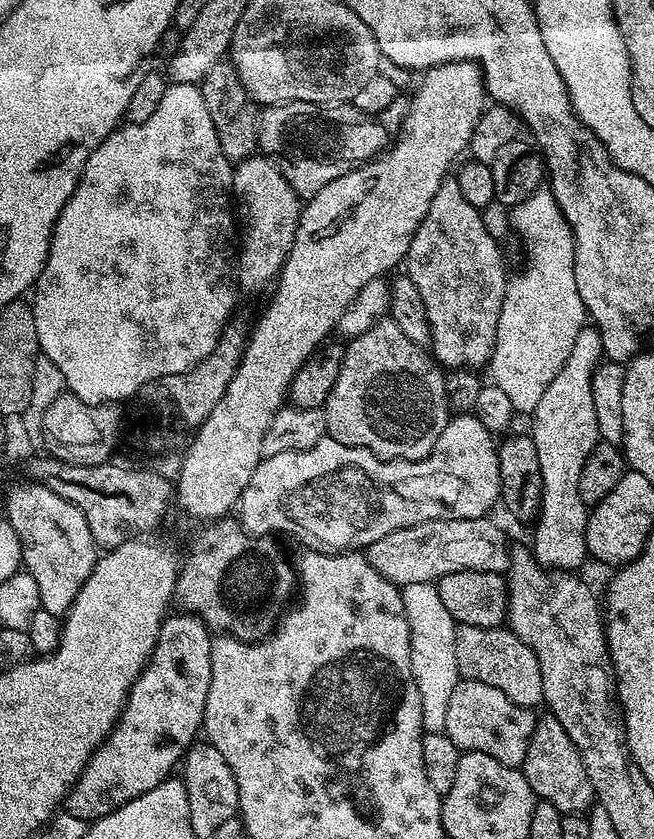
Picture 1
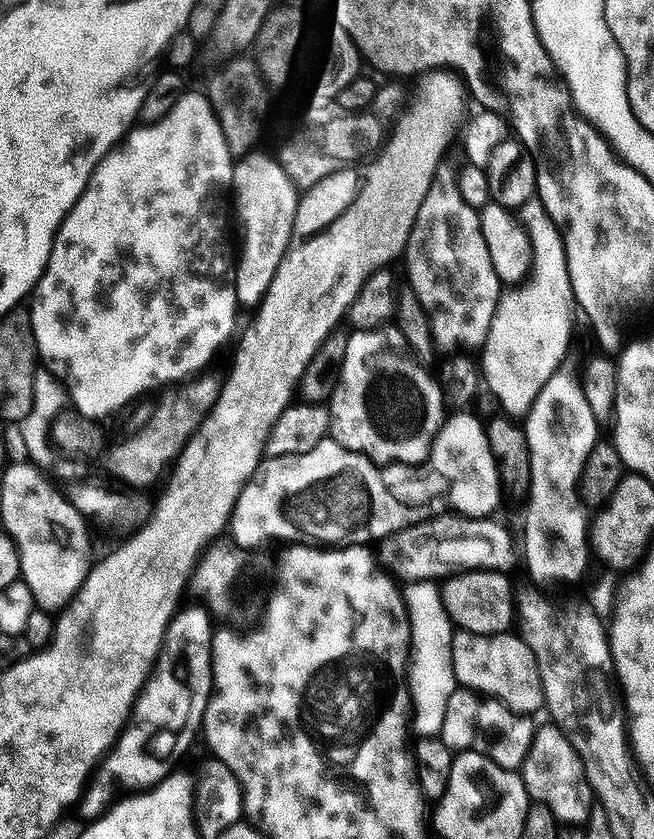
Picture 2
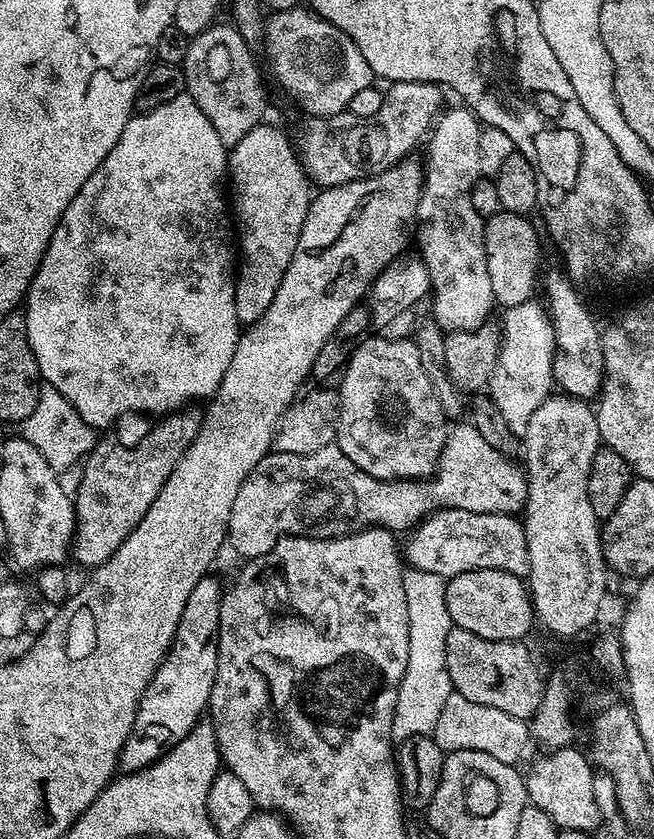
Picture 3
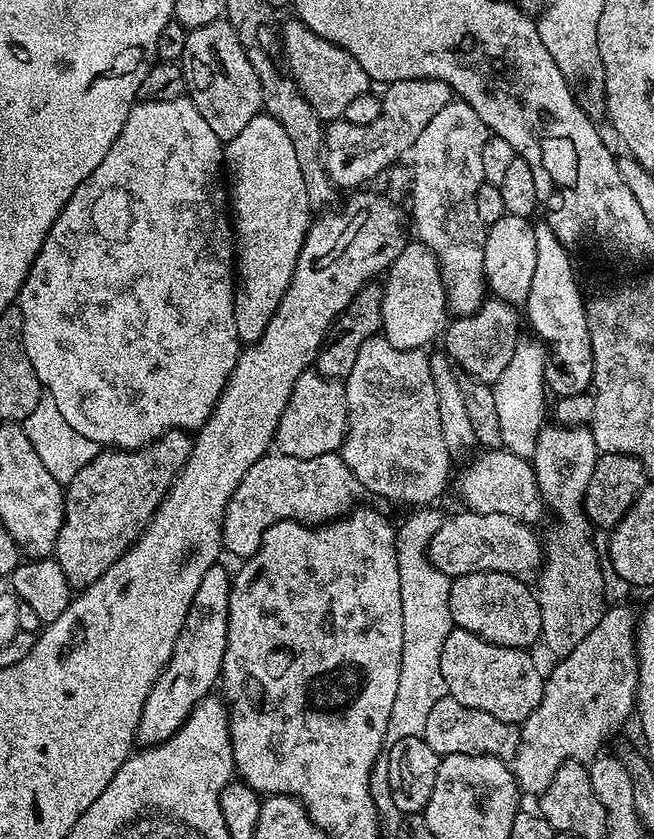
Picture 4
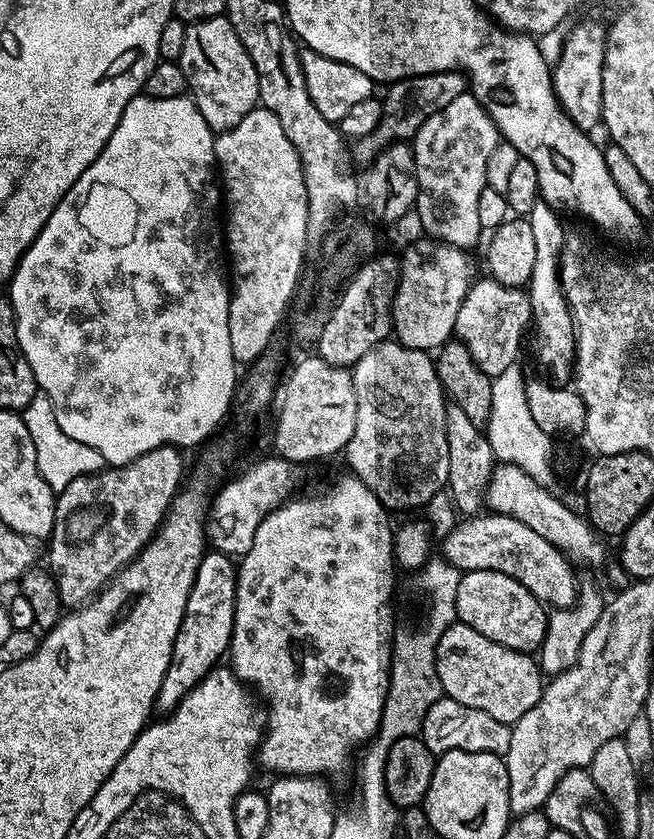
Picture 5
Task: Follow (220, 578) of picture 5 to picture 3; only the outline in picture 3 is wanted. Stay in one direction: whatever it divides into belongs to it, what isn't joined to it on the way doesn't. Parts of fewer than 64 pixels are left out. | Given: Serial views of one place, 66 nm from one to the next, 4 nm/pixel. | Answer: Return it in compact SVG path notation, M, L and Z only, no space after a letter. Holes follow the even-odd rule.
M209 574L194 586L186 610L178 622L178 630L164 660L158 666L150 686L146 686L142 702L136 711L134 734L129 736L120 751L119 767L125 773L148 768L170 751L195 724L201 723L218 670L218 642L220 641L220 607L225 589Z

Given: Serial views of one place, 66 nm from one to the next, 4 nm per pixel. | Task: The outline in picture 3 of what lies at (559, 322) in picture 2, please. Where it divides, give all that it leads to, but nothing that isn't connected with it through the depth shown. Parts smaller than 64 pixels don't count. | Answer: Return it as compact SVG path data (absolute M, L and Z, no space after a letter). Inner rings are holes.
M535 299L525 304L514 306L503 313L500 330L500 353L494 366L490 395L498 406L506 426L518 438L523 437L534 410L553 395L552 363L556 353L556 339L552 329L552 318L543 303L536 304Z

